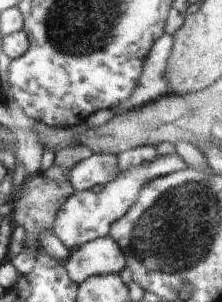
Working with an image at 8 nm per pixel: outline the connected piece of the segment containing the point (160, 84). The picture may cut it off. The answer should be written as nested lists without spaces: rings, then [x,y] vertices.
[[[165,34],[155,40],[146,57],[140,82],[133,95],[126,102],[111,108],[114,113],[143,105],[169,91],[169,85],[165,79],[165,63],[171,55],[171,47],[173,47],[173,35],[171,34]]]

